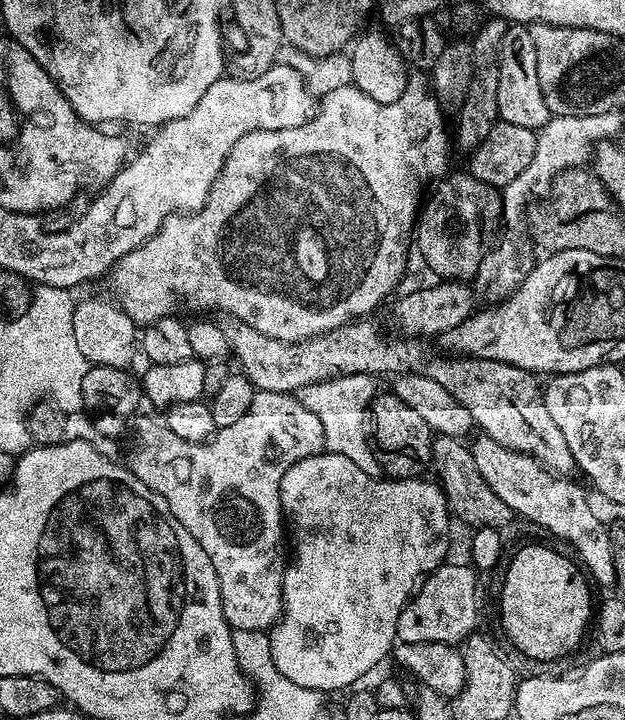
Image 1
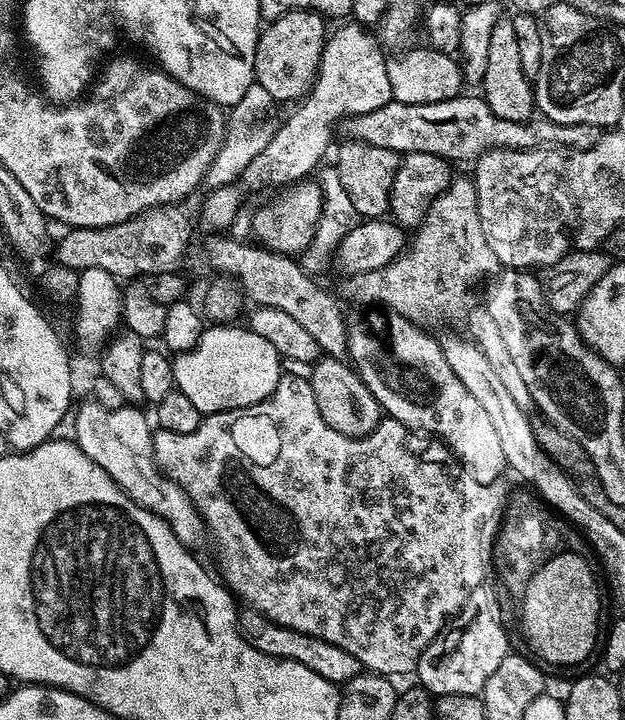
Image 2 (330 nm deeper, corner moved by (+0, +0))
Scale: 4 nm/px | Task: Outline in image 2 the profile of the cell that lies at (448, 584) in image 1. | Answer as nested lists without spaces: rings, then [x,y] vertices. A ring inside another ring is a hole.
[[[484,604],[472,616],[472,621],[464,628],[464,633],[456,640],[456,645],[449,652],[440,656],[439,647],[433,646],[420,656],[420,665],[417,675],[419,683],[433,697],[445,696],[446,694],[468,694],[480,696],[483,693],[486,682],[498,666],[510,655],[508,648],[508,632],[496,613],[492,604]]]

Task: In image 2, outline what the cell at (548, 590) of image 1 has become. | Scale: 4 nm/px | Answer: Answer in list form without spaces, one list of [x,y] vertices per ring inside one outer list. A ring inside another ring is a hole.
[[[563,552],[561,556],[551,556],[524,591],[524,632],[528,635],[536,652],[552,664],[580,664],[592,651],[597,651],[596,635],[600,632],[600,588],[596,576],[585,557],[578,552]]]

